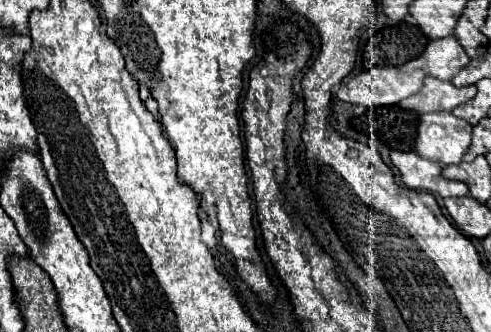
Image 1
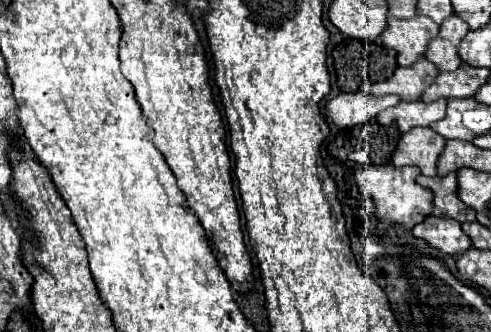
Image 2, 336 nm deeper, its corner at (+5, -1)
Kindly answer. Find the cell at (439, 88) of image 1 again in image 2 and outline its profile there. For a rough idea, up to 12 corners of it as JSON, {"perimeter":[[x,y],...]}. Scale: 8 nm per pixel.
{"perimeter":[[446,99],[400,103],[382,111],[382,125],[426,127],[446,115]]}

